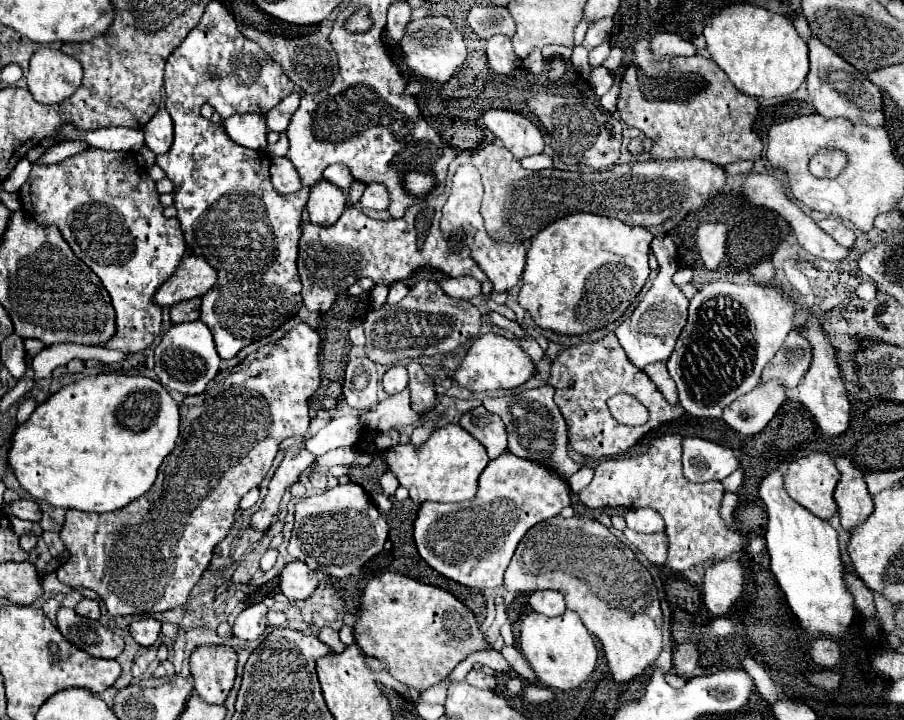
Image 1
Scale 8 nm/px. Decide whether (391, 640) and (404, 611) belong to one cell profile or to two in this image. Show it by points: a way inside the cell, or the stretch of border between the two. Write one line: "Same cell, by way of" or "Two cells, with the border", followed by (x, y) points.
Same cell, by way of (396, 624)

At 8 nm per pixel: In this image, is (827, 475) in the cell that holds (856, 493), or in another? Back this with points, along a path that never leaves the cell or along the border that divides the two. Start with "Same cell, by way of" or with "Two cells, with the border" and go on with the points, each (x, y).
Two cells, with the border (833, 455), (834, 463), (840, 472), (840, 480), (834, 491), (834, 499), (838, 504), (839, 512)

